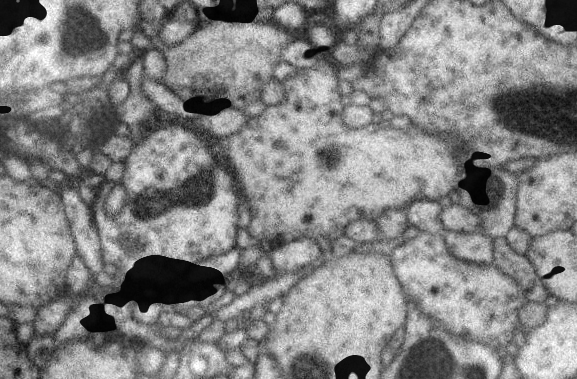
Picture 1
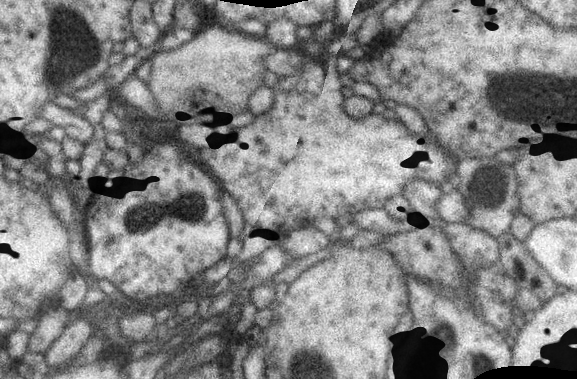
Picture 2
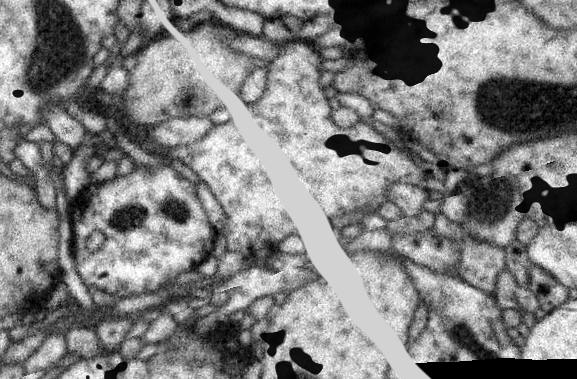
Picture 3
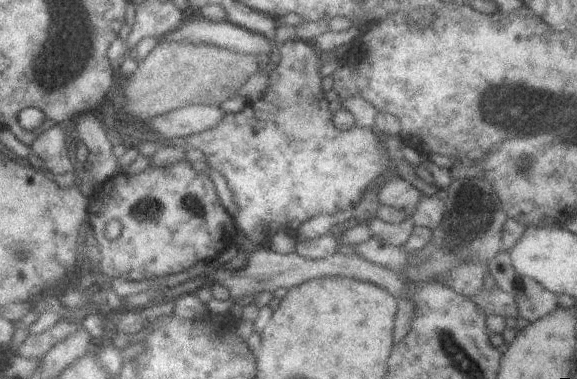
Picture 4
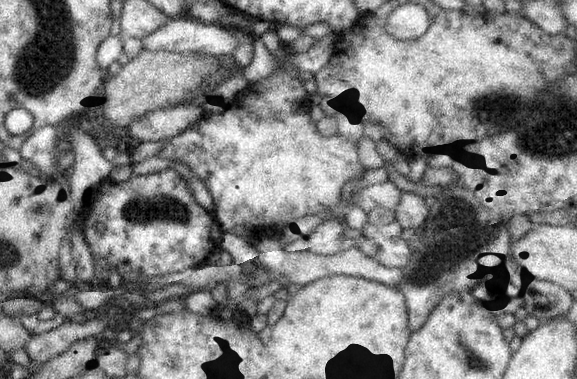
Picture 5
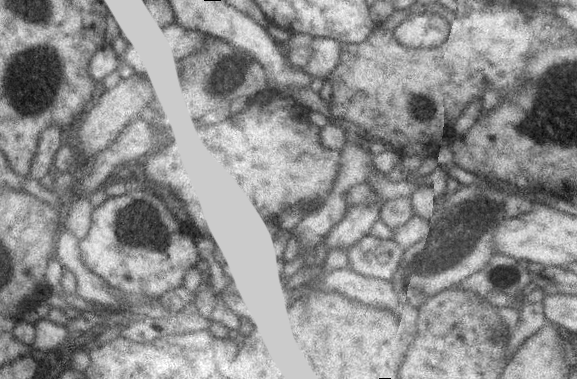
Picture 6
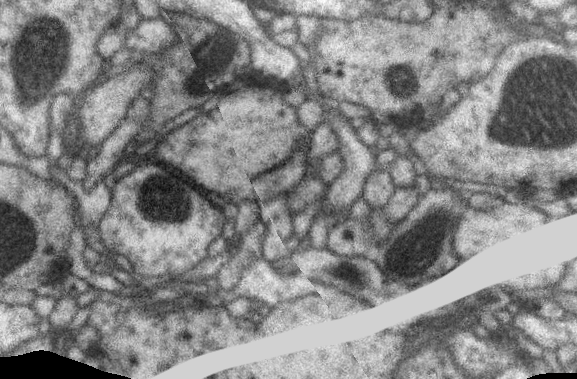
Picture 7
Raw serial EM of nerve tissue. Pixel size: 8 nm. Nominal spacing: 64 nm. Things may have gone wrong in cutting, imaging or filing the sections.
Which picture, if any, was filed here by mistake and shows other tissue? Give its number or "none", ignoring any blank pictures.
none

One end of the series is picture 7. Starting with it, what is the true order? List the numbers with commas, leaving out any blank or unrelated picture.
7, 6, 5, 4, 3, 2, 1

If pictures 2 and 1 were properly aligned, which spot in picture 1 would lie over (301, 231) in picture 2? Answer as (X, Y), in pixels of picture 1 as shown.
(296, 242)

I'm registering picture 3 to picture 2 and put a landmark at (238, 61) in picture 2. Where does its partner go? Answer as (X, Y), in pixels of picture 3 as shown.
(234, 53)

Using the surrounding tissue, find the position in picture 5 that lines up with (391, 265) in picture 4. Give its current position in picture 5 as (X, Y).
(403, 262)

